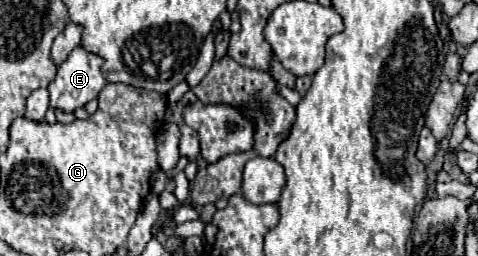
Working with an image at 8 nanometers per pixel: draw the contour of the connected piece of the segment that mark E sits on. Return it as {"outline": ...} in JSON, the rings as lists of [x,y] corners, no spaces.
{"outline":[[[76,46],[58,66],[58,74],[48,86],[50,106],[74,112],[76,108],[82,108],[86,102],[94,100],[108,84],[100,70],[102,64],[104,60],[98,54]]]}

